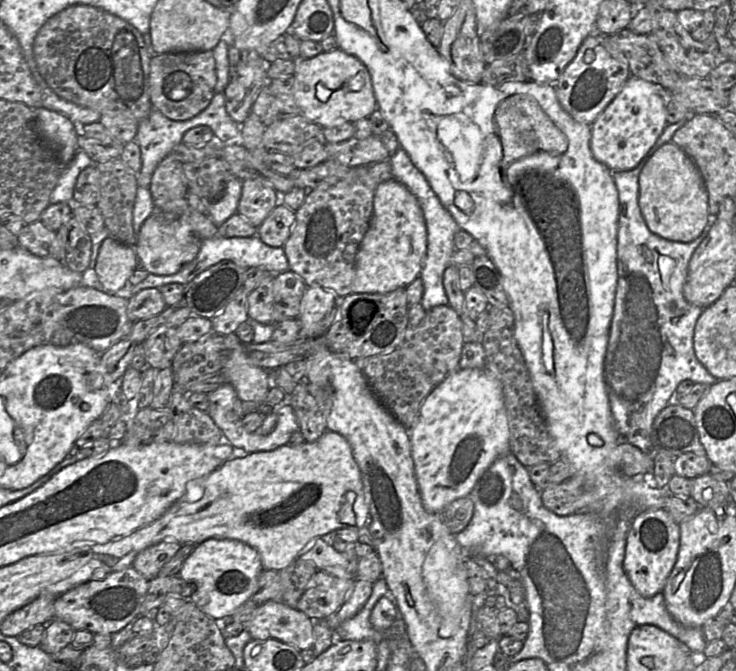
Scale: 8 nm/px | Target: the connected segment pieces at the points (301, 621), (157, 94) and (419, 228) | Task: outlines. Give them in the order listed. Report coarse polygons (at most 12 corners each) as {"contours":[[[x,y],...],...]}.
{"contours":[[[269,600],[242,623],[252,639],[299,651],[314,642],[312,620]],[[213,51],[152,55],[154,109],[173,121],[204,111]],[[382,182],[356,254],[352,293],[419,277],[427,229],[417,198]]]}

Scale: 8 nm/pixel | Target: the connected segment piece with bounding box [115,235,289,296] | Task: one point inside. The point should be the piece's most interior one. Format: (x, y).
(247, 252)

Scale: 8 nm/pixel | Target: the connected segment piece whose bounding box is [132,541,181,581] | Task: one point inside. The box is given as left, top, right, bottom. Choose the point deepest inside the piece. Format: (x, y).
(149, 561)

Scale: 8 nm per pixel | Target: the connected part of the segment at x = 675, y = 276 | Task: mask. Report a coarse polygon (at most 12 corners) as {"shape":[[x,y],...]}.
{"shape":[[695,115],[612,172],[617,286],[604,382],[621,441],[652,450],[682,381],[718,381],[694,351],[691,242],[648,229],[638,179]]}

